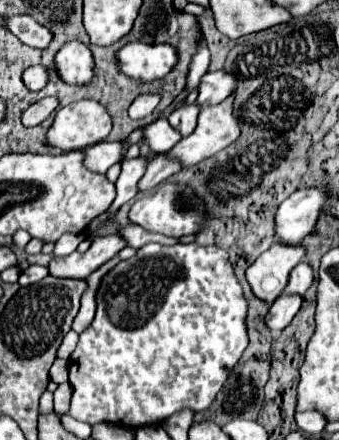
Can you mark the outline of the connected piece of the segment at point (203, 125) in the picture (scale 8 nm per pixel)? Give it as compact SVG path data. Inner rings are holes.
M225 98L219 104L213 106L205 106L199 114L199 124L193 130L193 134L189 134L187 138L183 138L175 148L169 150L171 158L177 158L183 162L183 166L195 166L199 162L203 162L205 158L215 156L217 152L221 152L225 146L229 146L231 142L235 142L239 138L239 122L233 116L233 98Z

